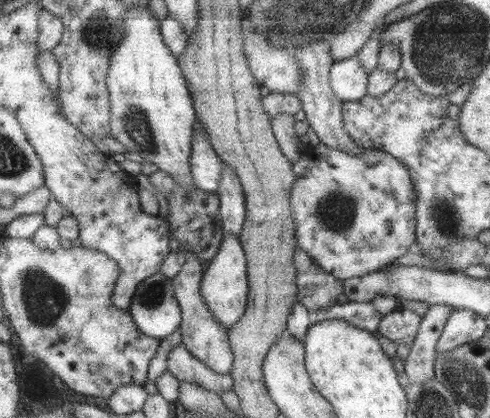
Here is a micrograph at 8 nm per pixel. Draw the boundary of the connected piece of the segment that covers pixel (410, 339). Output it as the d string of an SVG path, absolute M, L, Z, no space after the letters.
M397 307L383 317L378 332L397 346L412 347L418 338L422 320L417 312Z

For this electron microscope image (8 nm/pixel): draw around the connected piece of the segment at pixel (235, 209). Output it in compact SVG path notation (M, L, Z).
M226 164L219 192L224 234L241 236L247 221L246 194L241 179L233 167Z

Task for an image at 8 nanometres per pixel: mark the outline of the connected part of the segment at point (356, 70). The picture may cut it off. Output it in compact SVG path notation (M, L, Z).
M359 54L333 63L331 84L335 94L349 102L361 100L369 94L369 75L367 68L361 64Z

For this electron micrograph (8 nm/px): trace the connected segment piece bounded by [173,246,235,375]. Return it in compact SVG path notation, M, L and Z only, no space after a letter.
M183 246L182 249L187 256L187 262L184 264L183 270L173 279L173 282L176 283L177 300L183 309L183 322L180 327L182 343L191 354L216 374L232 375L235 355L232 352L230 330L215 317L215 313L211 311L211 307L203 298L202 280L205 271L203 271L203 264L199 260L199 256L189 246Z

